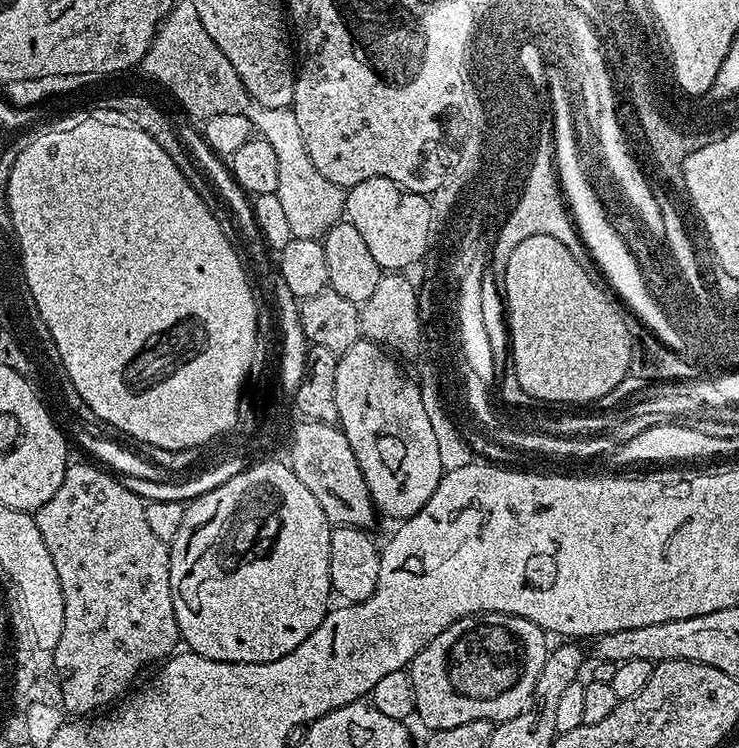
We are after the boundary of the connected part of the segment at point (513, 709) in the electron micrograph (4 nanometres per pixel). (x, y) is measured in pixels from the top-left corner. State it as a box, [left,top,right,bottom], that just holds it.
[406,612,550,732]

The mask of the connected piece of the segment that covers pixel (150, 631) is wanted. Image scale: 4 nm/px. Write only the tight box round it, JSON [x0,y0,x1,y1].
[34,463,181,718]

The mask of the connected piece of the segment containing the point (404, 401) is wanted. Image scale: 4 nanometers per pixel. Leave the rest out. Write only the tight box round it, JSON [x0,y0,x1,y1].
[334,338,444,522]

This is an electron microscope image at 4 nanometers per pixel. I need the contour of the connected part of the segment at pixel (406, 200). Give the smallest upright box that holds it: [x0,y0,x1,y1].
[344,178,434,270]

